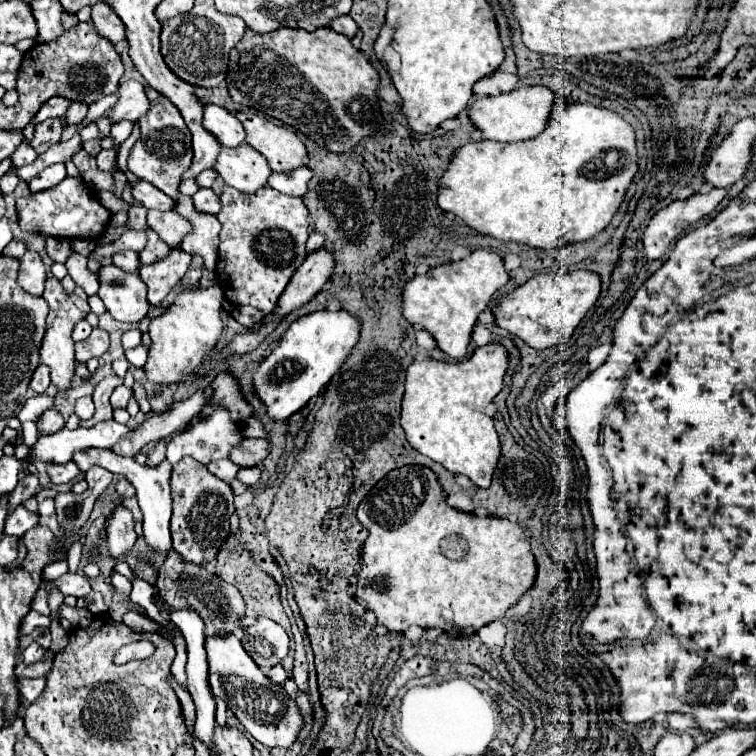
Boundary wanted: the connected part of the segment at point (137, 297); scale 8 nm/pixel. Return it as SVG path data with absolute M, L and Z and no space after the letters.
M105 265L99 271L103 299L107 311L121 323L139 323L149 311L147 287L139 275L127 273L115 265Z

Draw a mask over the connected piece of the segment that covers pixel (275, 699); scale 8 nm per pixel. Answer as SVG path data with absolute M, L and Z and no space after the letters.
M207 637L205 649L209 659L209 685L243 723L247 733L267 747L291 747L305 725L295 699L291 699L281 685L271 683L259 665L251 661L237 637Z

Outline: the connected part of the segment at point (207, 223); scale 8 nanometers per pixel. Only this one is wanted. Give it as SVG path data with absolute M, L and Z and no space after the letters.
M181 195L177 199L177 213L187 217L195 227L195 235L187 237L183 241L181 249L185 249L191 255L203 257L205 269L215 271L217 247L219 247L219 231L221 231L221 223L219 223L217 215L197 213L191 197L185 197L185 195Z

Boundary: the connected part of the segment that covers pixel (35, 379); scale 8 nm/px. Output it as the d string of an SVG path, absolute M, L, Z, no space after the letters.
M41 363L41 365L35 369L35 373L33 373L33 377L31 377L29 387L31 387L35 393L45 393L49 385L51 385L49 369L47 369L47 365L43 365L43 363Z

